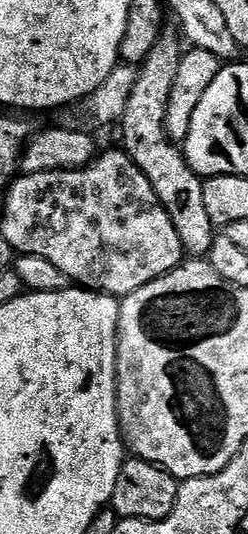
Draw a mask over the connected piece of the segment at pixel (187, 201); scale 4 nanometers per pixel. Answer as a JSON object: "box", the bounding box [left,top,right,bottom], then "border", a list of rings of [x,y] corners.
{"box":[119,35,215,258],"border":[[[162,35],[155,50],[151,50],[144,64],[140,65],[131,98],[127,98],[127,110],[119,121],[119,129],[121,128],[121,136],[125,139],[124,151],[137,163],[139,170],[147,174],[159,202],[167,210],[179,234],[179,242],[183,242],[186,253],[193,258],[205,258],[211,250],[215,226],[207,215],[207,205],[203,203],[203,180],[186,162],[184,151],[169,137],[165,129],[167,102],[171,98],[171,86],[175,86],[175,74],[179,74],[179,62],[183,55],[182,41],[176,35],[169,35]]]}

